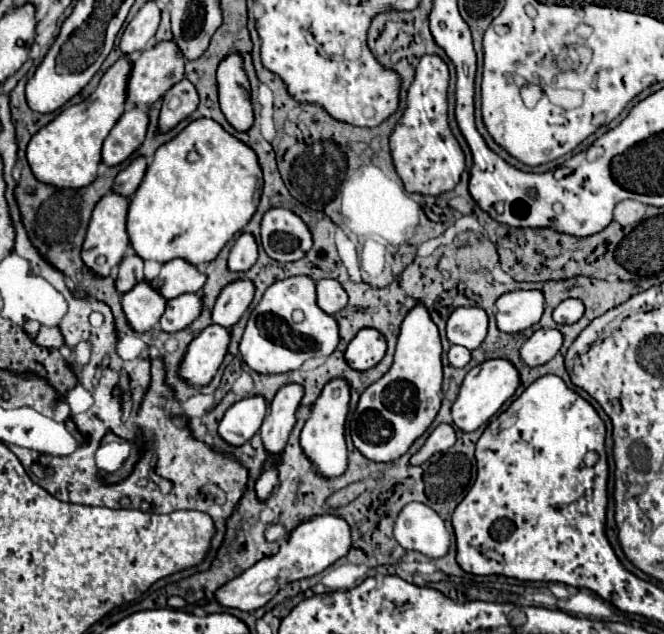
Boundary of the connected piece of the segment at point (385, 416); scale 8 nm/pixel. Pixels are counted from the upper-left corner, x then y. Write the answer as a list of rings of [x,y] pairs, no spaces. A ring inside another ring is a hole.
[[[416,303],[402,321],[390,371],[372,383],[358,401],[350,421],[354,447],[370,461],[396,461],[432,425],[442,401],[440,333],[424,303]]]

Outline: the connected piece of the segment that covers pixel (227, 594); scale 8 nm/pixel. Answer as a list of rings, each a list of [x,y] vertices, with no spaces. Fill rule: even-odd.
[[[336,515],[312,517],[310,521],[298,525],[292,531],[290,539],[286,543],[282,543],[278,553],[274,553],[272,557],[264,557],[254,567],[246,569],[242,575],[238,575],[232,581],[228,581],[226,585],[222,585],[214,593],[214,599],[222,607],[230,607],[230,609],[240,609],[240,611],[260,609],[276,595],[276,591],[284,583],[322,573],[326,567],[336,563],[340,557],[344,557],[348,553],[348,549],[350,549],[350,527],[344,519],[340,519]]]

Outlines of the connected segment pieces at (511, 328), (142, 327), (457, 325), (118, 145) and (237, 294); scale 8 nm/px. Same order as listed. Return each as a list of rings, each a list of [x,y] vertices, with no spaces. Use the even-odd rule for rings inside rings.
[[[538,289],[508,291],[496,301],[496,309],[498,329],[504,333],[520,333],[540,321],[544,295]]]
[[[144,279],[136,283],[132,291],[126,291],[122,295],[122,309],[128,317],[128,323],[132,325],[134,331],[140,331],[140,333],[156,327],[166,307],[166,299],[158,291],[152,291],[148,283],[150,281]]]
[[[458,307],[446,325],[446,337],[452,345],[462,345],[470,351],[480,347],[486,337],[488,315],[482,307]]]
[[[144,107],[126,109],[104,141],[102,161],[108,165],[118,165],[124,159],[128,159],[142,145],[148,131],[148,123],[150,123],[148,109]]]
[[[238,279],[228,283],[218,295],[218,301],[212,311],[212,321],[222,327],[232,327],[250,307],[252,299],[254,299],[254,283],[250,279]]]

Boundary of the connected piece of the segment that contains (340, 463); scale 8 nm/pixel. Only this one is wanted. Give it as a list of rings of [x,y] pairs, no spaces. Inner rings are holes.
[[[330,379],[316,403],[312,405],[312,413],[300,433],[300,445],[306,457],[316,465],[316,469],[326,477],[338,477],[346,471],[346,439],[344,439],[344,423],[348,415],[350,403],[350,387],[346,379]]]

